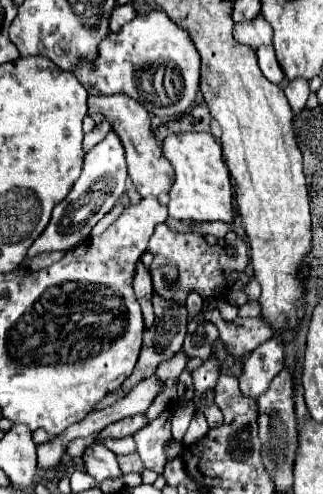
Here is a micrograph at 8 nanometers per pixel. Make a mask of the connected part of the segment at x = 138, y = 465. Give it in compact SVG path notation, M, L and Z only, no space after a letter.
M133 453L133 455L125 455L125 457L119 455L117 459L119 459L119 465L123 467L123 473L131 473L131 471L141 473L141 471L143 471L143 463L141 463L141 459L139 459L137 453Z

